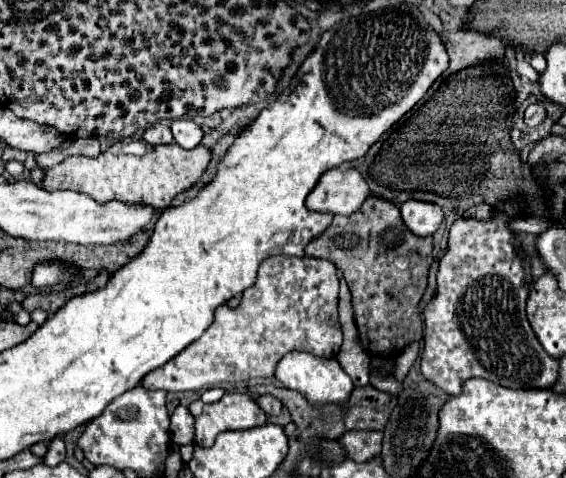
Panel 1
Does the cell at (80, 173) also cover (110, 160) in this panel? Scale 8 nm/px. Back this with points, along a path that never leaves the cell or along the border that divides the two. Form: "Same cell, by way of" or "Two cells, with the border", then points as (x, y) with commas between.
Same cell, by way of (101, 174)

